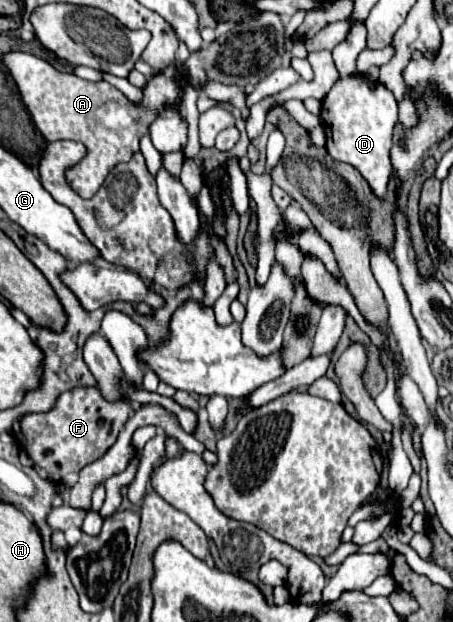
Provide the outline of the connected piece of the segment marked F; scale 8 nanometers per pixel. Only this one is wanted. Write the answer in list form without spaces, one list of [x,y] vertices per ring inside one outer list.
[[[97,385],[73,387],[73,391],[61,393],[53,411],[23,415],[21,423],[17,423],[17,441],[33,465],[43,469],[49,479],[75,485],[79,471],[99,459],[117,441],[131,413],[131,401],[125,395],[119,401],[107,401]]]

